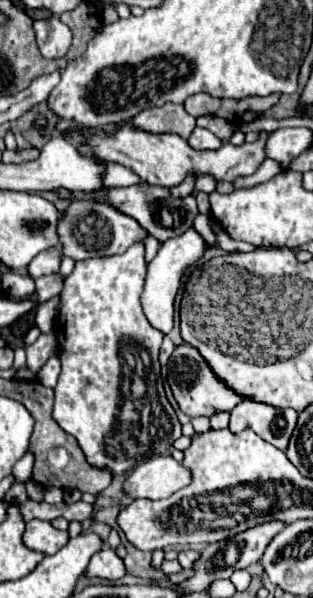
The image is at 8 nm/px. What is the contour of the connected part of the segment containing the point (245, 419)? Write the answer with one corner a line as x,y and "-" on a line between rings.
243,400
231,412
229,430
241,432
245,428
251,428
257,436
261,436
275,448
285,450
295,424
297,424
297,412
291,408
281,410
281,408
273,408
269,404

